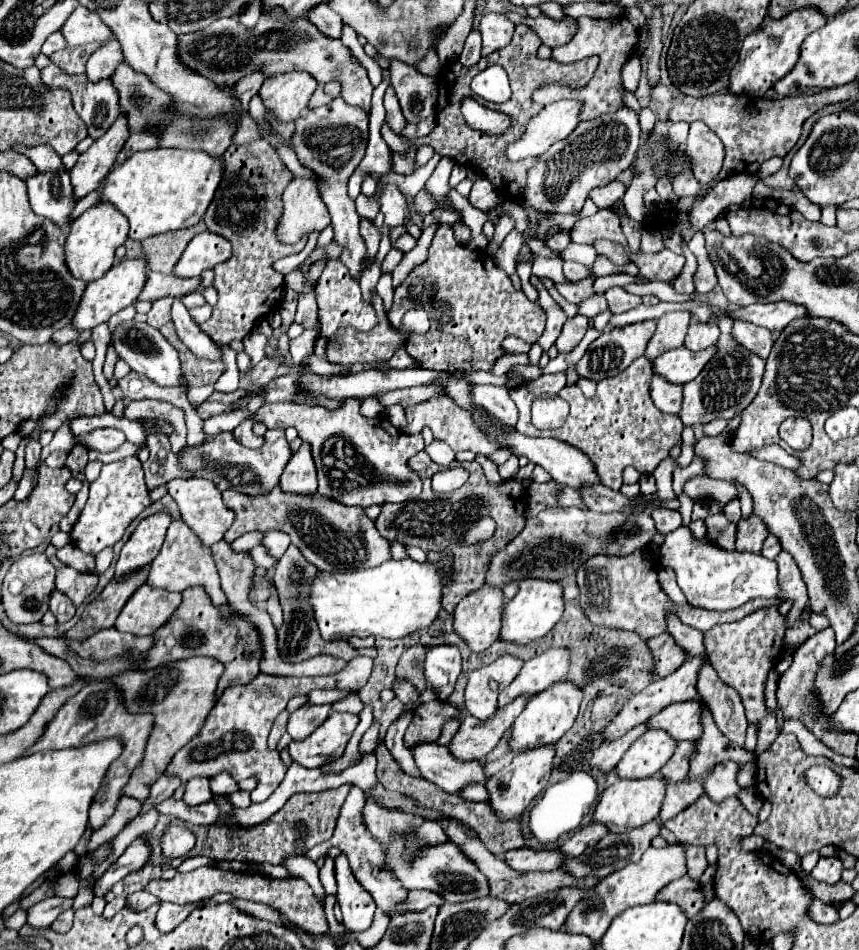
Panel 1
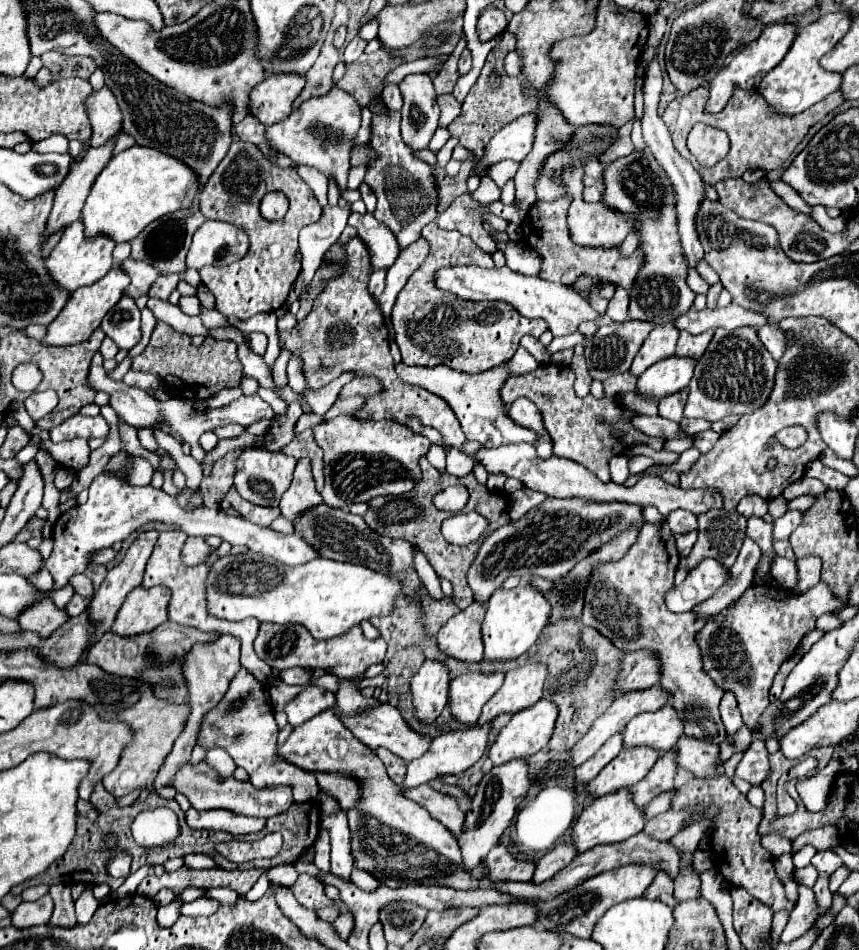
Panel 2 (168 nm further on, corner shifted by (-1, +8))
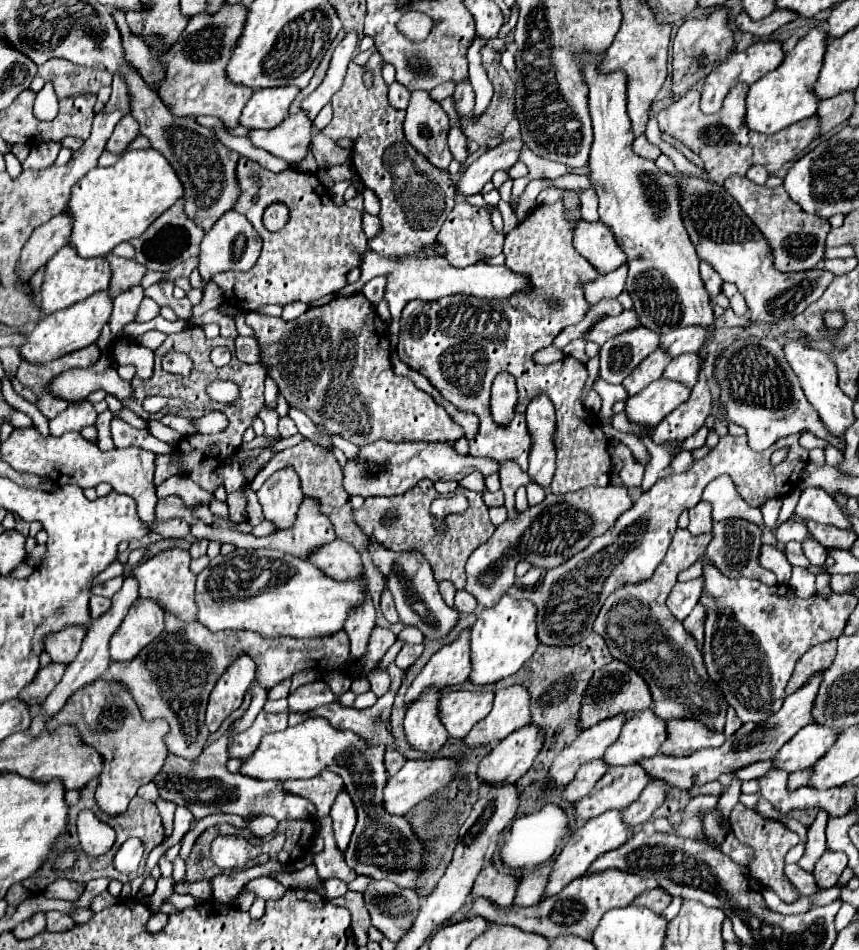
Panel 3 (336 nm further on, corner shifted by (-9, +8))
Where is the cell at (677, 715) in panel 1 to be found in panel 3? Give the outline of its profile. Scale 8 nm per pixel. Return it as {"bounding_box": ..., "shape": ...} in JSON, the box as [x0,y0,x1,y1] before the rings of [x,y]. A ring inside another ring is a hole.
{"bounding_box":[602,710,666,766],"shape":[[[642,710],[628,716],[622,726],[620,738],[604,752],[602,760],[608,766],[634,764],[640,758],[658,754],[662,740],[666,740],[664,720],[654,716],[652,710]]]}

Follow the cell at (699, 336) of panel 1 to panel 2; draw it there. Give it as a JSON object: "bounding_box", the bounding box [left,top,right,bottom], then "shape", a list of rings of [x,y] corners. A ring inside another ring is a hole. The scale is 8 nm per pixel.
{"bounding_box":[676,330,714,358],"shape":[[[706,330],[702,334],[690,334],[690,332],[680,332],[678,338],[678,346],[676,346],[676,354],[678,356],[692,356],[692,358],[700,358],[704,354],[704,350],[708,348],[710,340],[714,336],[714,330]]]}

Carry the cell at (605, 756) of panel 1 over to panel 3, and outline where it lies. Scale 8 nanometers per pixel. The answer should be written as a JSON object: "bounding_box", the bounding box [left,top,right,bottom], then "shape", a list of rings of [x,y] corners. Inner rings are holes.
{"bounding_box":[560,760,606,802],"shape":[[[592,760],[588,764],[584,764],[582,768],[578,768],[574,780],[560,792],[560,798],[564,802],[578,802],[594,788],[594,784],[604,774],[606,774],[606,764],[602,764],[602,760]]]}

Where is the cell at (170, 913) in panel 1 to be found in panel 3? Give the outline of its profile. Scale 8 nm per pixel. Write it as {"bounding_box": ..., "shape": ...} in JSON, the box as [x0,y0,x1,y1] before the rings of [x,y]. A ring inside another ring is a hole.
{"bounding_box":[146,912,168,934],"shape":[[[158,912],[158,914],[154,914],[154,916],[146,922],[146,930],[148,930],[150,934],[156,934],[156,932],[160,932],[160,930],[166,926],[166,922],[168,922],[168,914]]]}

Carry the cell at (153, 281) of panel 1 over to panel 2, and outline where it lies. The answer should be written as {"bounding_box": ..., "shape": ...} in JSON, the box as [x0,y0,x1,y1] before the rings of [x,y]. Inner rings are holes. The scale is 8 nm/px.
{"bounding_box":[120,260,160,298],"shape":[[[124,260],[122,264],[120,264],[124,270],[126,270],[126,274],[130,276],[130,286],[126,288],[126,294],[130,296],[130,298],[140,298],[140,296],[148,296],[148,290],[150,290],[150,286],[154,284],[154,280],[160,276],[160,272],[154,268],[154,266],[150,266],[150,264],[142,264],[142,262],[138,262],[138,260]]]}

